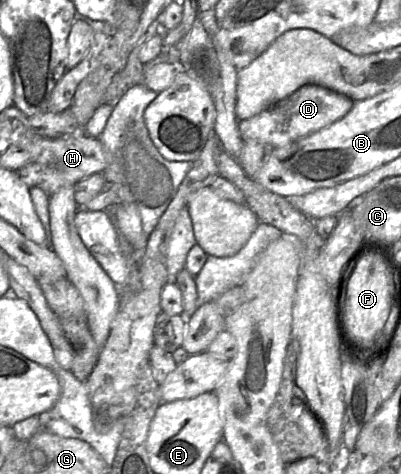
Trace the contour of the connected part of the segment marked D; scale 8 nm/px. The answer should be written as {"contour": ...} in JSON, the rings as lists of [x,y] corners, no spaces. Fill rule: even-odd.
{"contour":[[[307,84],[261,113],[239,121],[238,129],[243,142],[255,140],[268,147],[281,147],[343,118],[353,108],[354,103],[345,95],[319,85]]]}

